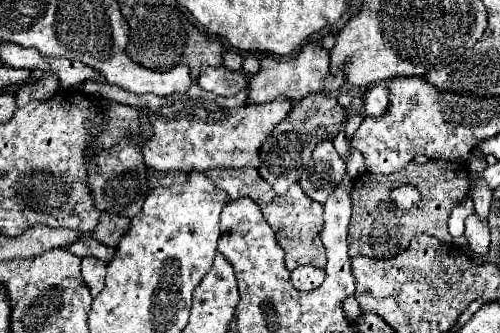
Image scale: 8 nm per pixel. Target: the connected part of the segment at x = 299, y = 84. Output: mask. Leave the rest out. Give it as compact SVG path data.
M308 43L304 45L298 53L294 53L290 59L262 59L260 61L260 71L250 77L250 93L248 101L250 103L268 103L278 95L286 95L290 101L300 101L308 93L322 93L324 89L340 89L346 83L344 71L338 71L336 75L330 71L330 51L326 51L318 43Z

